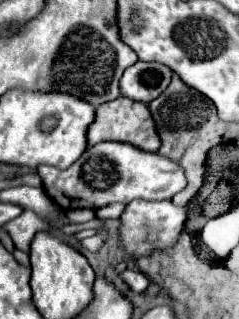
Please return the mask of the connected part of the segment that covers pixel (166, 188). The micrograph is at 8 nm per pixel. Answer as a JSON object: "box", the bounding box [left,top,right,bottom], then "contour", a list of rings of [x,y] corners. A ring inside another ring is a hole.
{"box":[36,142,186,208],"contour":[[[98,142],[90,146],[70,168],[58,170],[54,166],[38,166],[36,170],[44,182],[44,190],[56,204],[66,208],[100,208],[114,202],[128,204],[136,198],[166,200],[186,188],[184,168],[166,156],[140,150],[126,142]]]}

